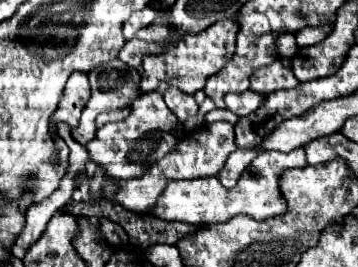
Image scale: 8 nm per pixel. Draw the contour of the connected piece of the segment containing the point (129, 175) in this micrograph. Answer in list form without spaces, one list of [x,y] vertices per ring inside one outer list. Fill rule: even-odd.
[[[157,91],[145,93],[139,101],[133,101],[131,113],[127,119],[119,123],[103,125],[97,131],[95,139],[85,145],[95,165],[105,169],[103,199],[115,201],[115,195],[119,193],[119,185],[117,185],[119,181],[141,177],[157,159],[171,153],[179,145],[179,139],[175,137],[177,129],[183,131],[183,125],[179,125],[175,113],[165,105],[163,95],[159,95]]]

